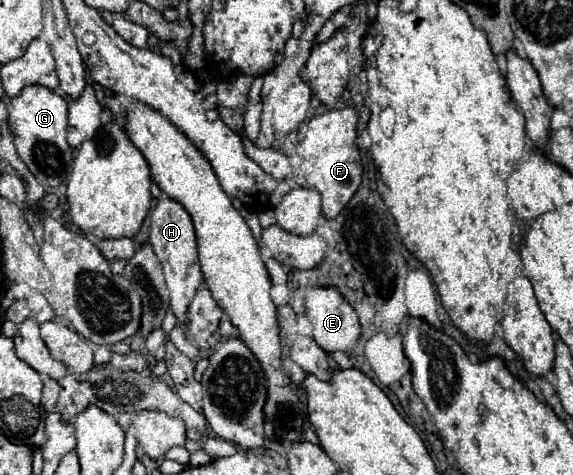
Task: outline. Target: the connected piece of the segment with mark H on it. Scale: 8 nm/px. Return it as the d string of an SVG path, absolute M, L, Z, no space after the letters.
M164 196L154 206L154 210L150 212L150 244L164 266L164 276L170 290L170 312L174 312L178 320L184 324L188 320L188 306L204 278L196 256L196 232L190 216L186 214L180 202Z

